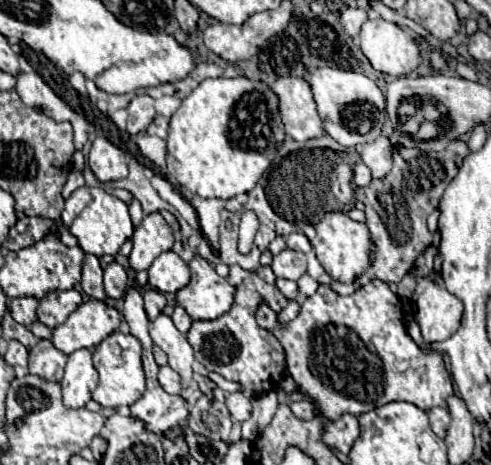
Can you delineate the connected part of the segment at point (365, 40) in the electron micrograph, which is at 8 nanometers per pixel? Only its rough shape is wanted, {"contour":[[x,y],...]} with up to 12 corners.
{"contour":[[367,20],[357,42],[371,66],[409,74],[423,60],[409,32]]}

